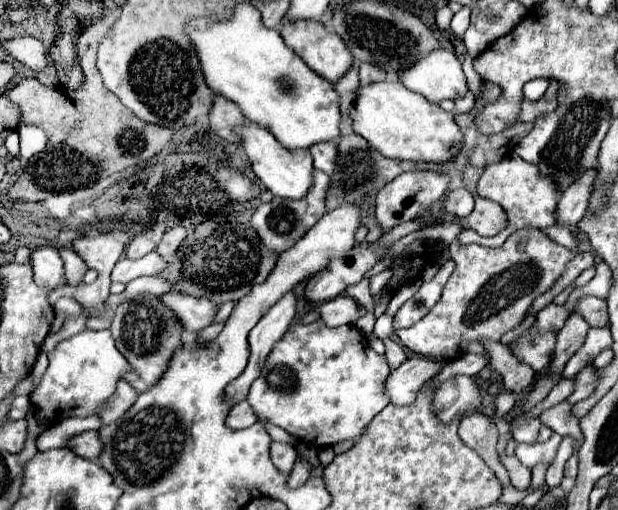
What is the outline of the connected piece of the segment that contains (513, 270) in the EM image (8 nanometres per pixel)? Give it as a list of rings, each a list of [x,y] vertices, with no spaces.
[[[538,228],[516,230],[500,248],[462,246],[458,238],[448,248],[456,268],[442,290],[442,298],[420,322],[396,330],[406,348],[436,360],[460,358],[472,340],[500,340],[524,320],[532,302],[552,288],[564,272],[566,262],[574,258],[572,250],[556,244]]]

